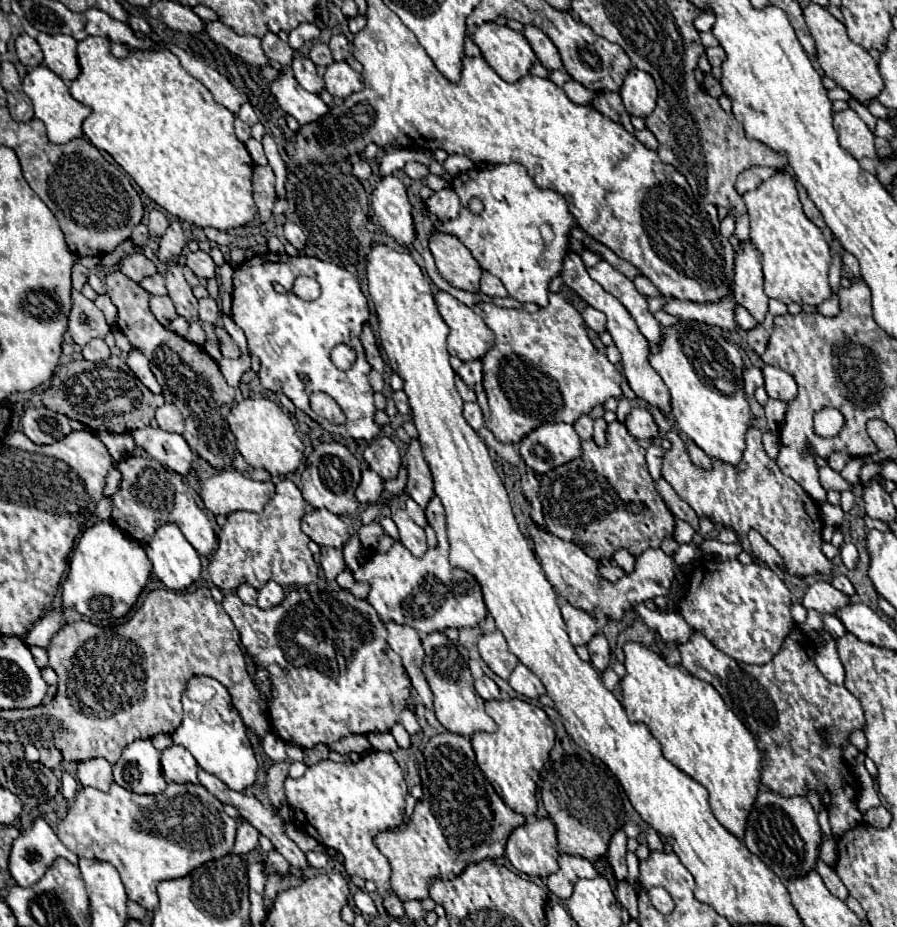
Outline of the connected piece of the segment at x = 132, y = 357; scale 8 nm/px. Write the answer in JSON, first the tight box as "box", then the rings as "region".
{"box":[126,350,162,394],"region":[[[132,350],[132,352],[128,354],[128,358],[126,358],[126,364],[130,366],[130,370],[132,370],[132,372],[138,376],[138,380],[140,380],[140,382],[142,382],[146,388],[150,388],[154,394],[162,392],[162,390],[160,390],[160,384],[156,382],[154,374],[150,372],[148,360],[146,360],[146,356],[144,356],[142,352]]]}

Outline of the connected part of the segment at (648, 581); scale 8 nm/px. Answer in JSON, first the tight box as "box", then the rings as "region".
{"box":[528,524,676,620],"region":[[[528,524],[528,536],[534,542],[534,554],[540,562],[540,568],[546,576],[546,580],[554,586],[554,590],[576,608],[594,614],[596,608],[602,610],[606,618],[622,620],[628,610],[632,610],[638,602],[644,602],[648,598],[667,596],[670,592],[676,564],[672,556],[664,554],[661,548],[650,548],[636,557],[635,568],[617,582],[610,582],[598,572],[598,562],[586,554],[586,550],[580,544],[560,540],[558,536],[550,534],[546,528],[538,524]]]}

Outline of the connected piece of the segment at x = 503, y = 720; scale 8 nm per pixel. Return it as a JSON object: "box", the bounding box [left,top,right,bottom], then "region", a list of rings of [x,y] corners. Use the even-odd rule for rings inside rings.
{"box":[472,700,554,814],"region":[[[490,700],[486,702],[486,714],[498,724],[494,734],[476,732],[472,736],[472,748],[476,762],[486,780],[494,786],[498,796],[518,814],[536,814],[536,782],[530,776],[538,776],[550,750],[554,748],[554,726],[546,712],[524,700]]]}

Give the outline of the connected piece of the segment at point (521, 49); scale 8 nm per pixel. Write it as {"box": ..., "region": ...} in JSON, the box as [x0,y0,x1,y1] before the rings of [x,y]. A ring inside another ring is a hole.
{"box":[472,22,536,82],"region":[[[496,22],[482,24],[472,34],[472,40],[480,48],[484,60],[506,82],[516,82],[526,76],[536,58],[528,40],[520,32]]]}

